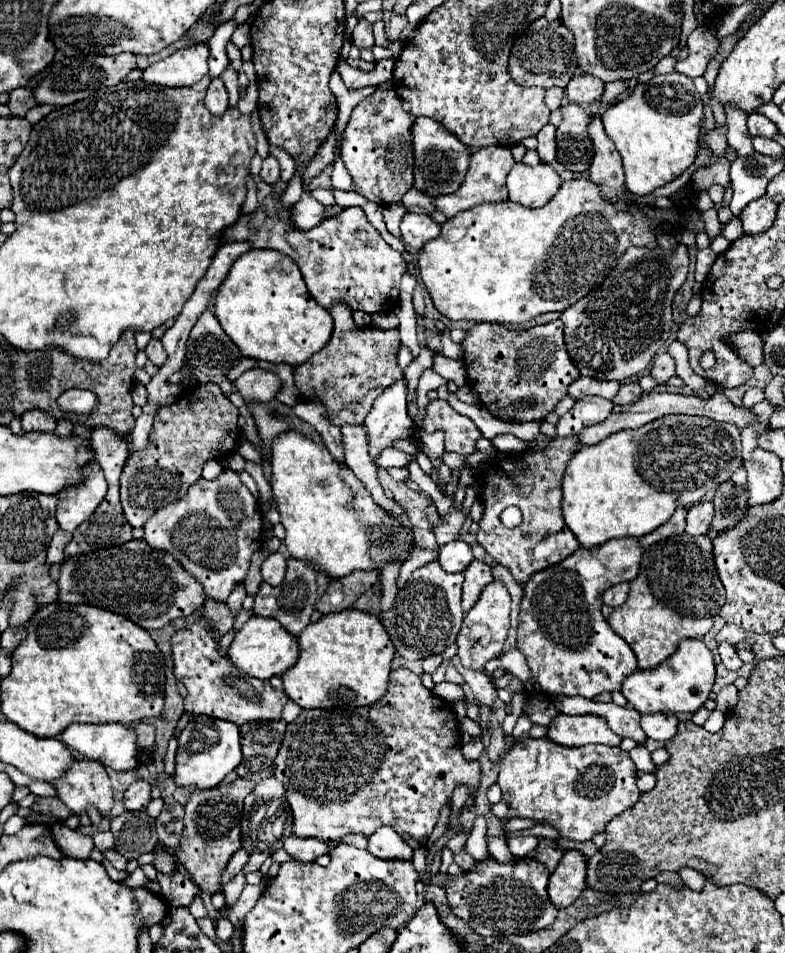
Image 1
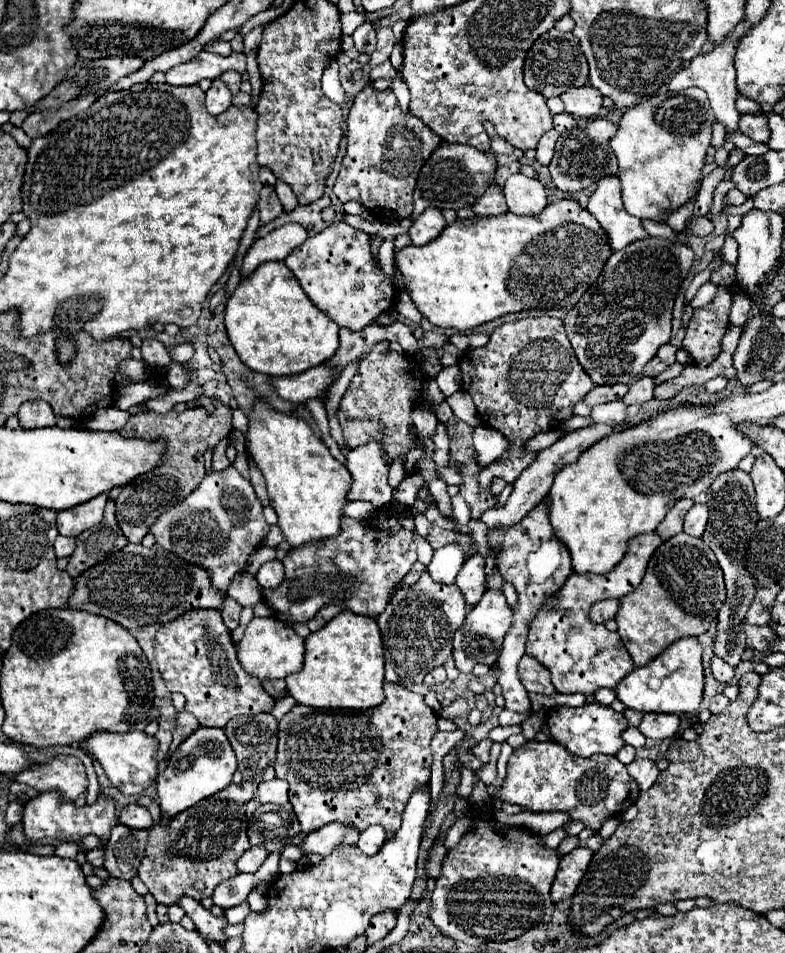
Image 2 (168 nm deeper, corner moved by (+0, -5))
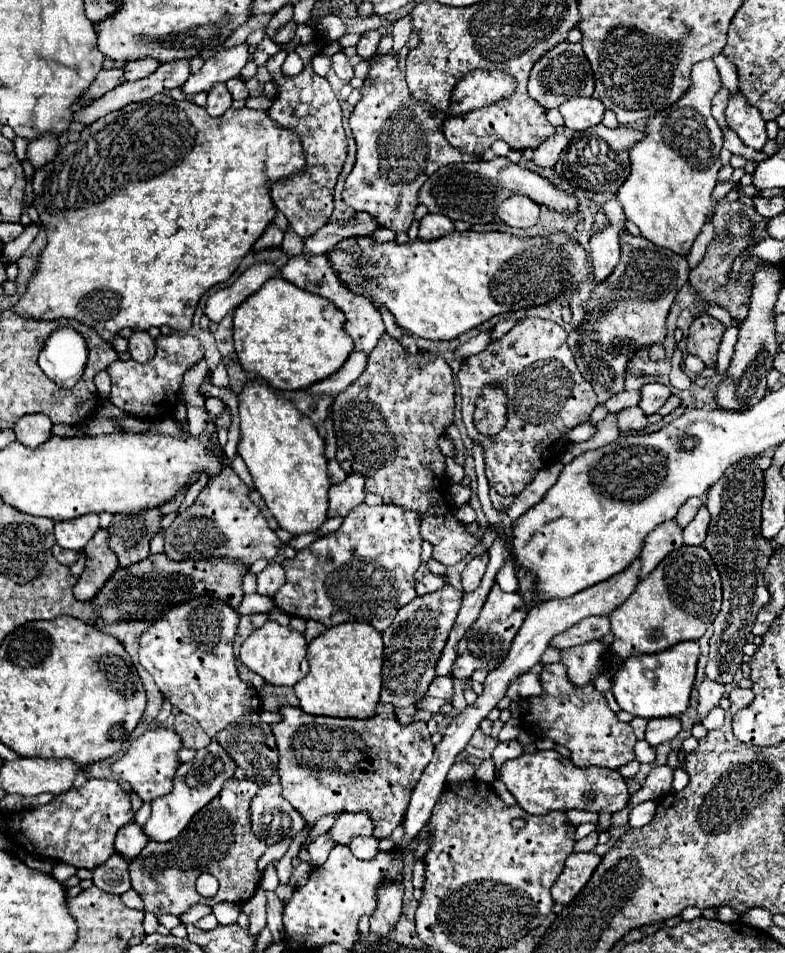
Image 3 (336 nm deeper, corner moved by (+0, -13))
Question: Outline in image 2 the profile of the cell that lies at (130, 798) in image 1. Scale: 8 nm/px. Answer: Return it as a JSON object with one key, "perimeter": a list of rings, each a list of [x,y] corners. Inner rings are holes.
{"perimeter":[[[130,802],[120,814],[120,824],[128,826],[128,828],[152,828],[154,822],[152,822],[146,806]]]}

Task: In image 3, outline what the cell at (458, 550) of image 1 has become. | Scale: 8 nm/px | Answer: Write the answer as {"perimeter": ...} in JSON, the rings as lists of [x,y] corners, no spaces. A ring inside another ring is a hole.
{"perimeter":[[[426,574],[420,582],[416,582],[416,594],[424,596],[428,592],[436,592],[438,588],[442,588],[446,584],[446,580],[442,576],[434,576],[434,574]]]}

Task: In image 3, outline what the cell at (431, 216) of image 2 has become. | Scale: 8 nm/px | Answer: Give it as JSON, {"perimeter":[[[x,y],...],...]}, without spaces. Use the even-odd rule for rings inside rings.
{"perimeter":[[[426,214],[420,220],[418,238],[436,240],[436,238],[442,238],[444,234],[450,234],[450,232],[454,232],[454,222],[450,218],[440,216],[440,214]]]}

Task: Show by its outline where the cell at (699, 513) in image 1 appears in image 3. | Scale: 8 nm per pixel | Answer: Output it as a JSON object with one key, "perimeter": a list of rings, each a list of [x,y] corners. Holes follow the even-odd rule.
{"perimeter":[[[702,506],[696,514],[696,518],[684,528],[684,544],[690,544],[690,546],[700,546],[706,538],[706,530],[708,530],[708,524],[710,524],[710,512]]]}

